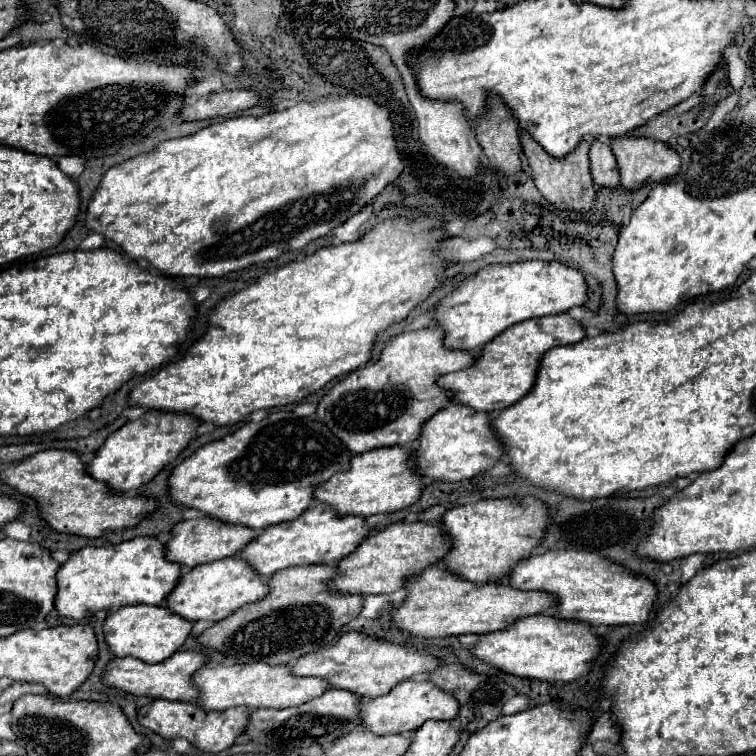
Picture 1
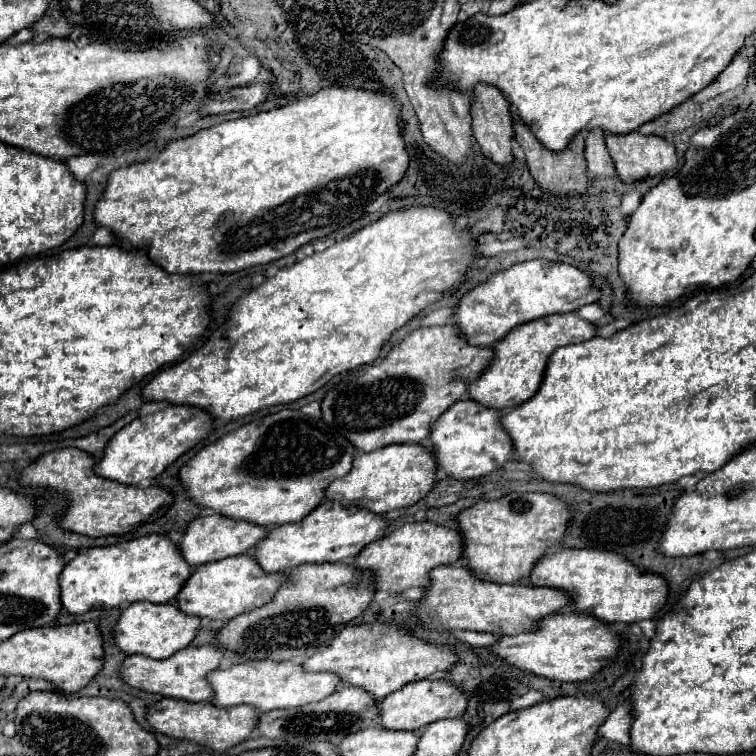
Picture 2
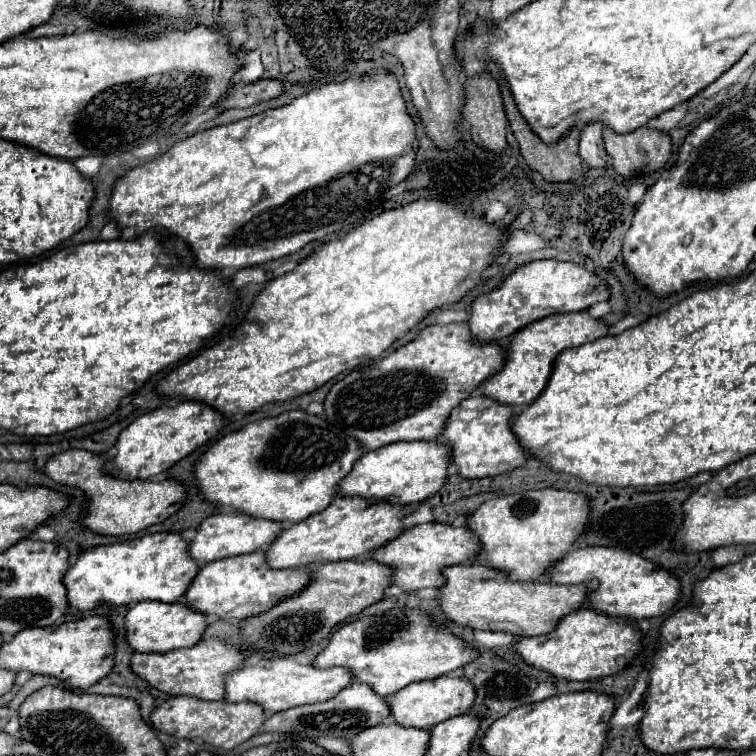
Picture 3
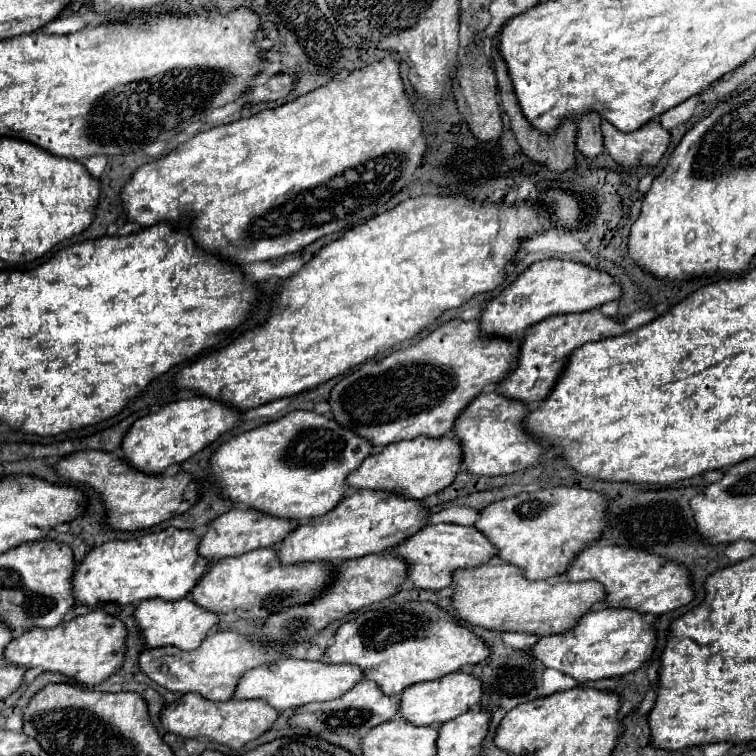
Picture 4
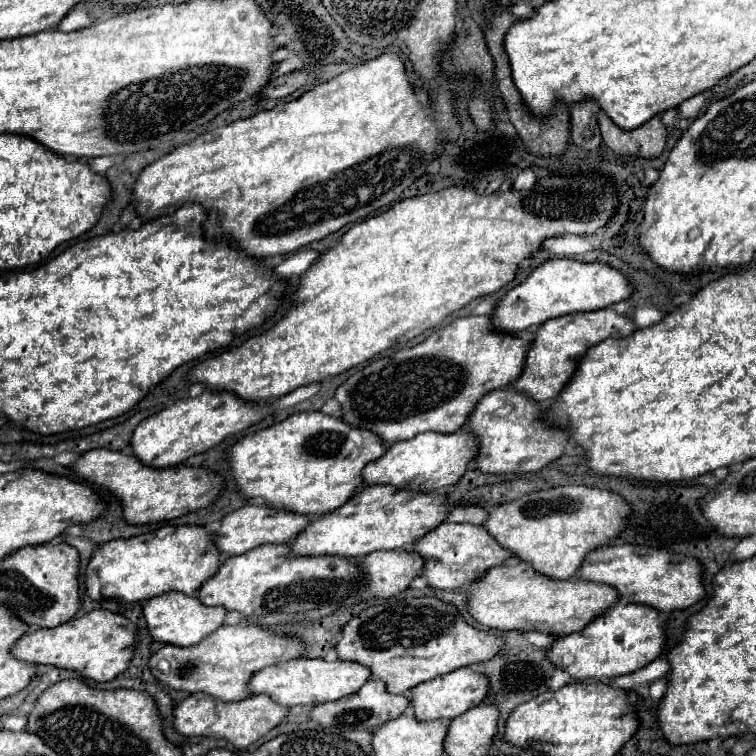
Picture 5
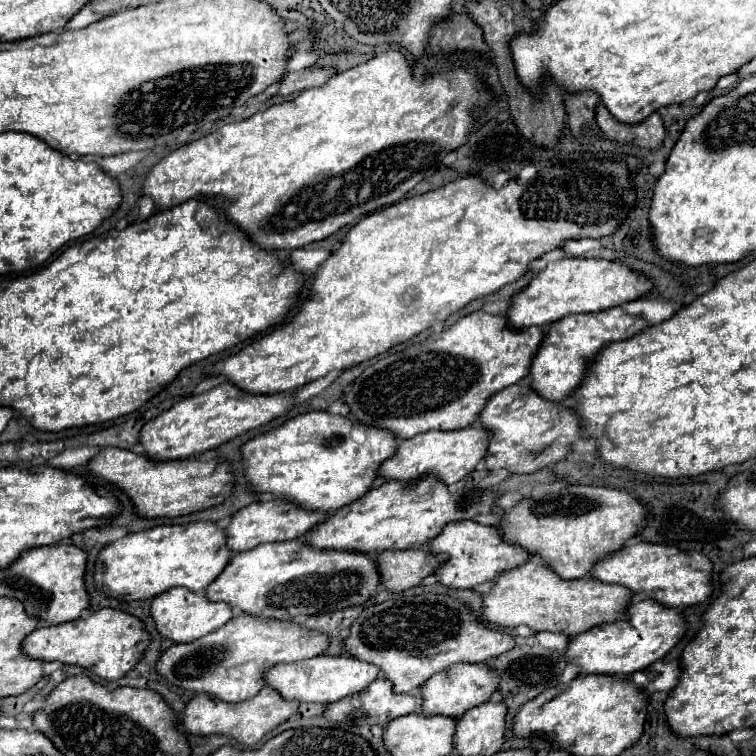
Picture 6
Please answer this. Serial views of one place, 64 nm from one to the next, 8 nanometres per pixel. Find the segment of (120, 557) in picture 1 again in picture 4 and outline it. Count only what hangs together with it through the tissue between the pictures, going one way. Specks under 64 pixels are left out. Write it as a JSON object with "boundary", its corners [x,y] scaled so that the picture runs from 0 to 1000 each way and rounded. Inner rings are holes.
{"boundary":[[[217,698],[175,714],[148,714],[127,722],[95,762],[98,788],[116,802],[130,796],[177,799],[196,791],[238,794],[251,786],[280,746],[280,741],[262,733],[262,720],[265,709],[257,709],[254,701]]]}

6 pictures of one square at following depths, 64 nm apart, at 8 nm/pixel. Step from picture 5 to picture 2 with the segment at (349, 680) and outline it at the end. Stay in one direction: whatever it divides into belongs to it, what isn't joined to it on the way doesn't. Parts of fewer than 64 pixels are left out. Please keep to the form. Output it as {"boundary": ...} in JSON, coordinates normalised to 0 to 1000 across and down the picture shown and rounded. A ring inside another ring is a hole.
{"boundary":[[[341,873],[341,876],[325,876],[304,881],[302,886],[286,886],[275,892],[275,899],[283,910],[280,931],[286,934],[312,934],[312,931],[331,931],[341,937],[344,942],[357,942],[368,937],[392,937],[399,931],[421,929],[444,915],[450,907],[450,897],[439,894],[439,889],[402,889],[397,878],[389,878],[386,873],[362,876],[362,873]]]}

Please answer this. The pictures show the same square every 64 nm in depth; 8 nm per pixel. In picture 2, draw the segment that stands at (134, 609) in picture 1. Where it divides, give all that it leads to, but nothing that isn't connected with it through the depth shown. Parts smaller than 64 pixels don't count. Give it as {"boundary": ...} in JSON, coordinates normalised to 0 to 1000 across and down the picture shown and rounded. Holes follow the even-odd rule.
{"boundary":[[[177,796],[169,802],[153,825],[153,854],[167,865],[190,865],[196,870],[222,870],[230,862],[246,857],[262,839],[265,817],[238,810],[230,799]]]}

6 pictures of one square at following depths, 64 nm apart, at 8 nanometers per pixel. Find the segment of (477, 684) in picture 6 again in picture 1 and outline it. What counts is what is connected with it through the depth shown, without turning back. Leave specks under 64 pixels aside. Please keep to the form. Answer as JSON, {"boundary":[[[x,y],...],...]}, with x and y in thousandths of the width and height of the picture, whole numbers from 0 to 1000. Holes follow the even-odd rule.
{"boundary":[[[537,899],[519,910],[516,918],[484,926],[476,934],[479,960],[495,971],[542,971],[563,952],[601,952],[606,947],[608,931],[603,931],[595,915],[577,910],[569,899]]]}

